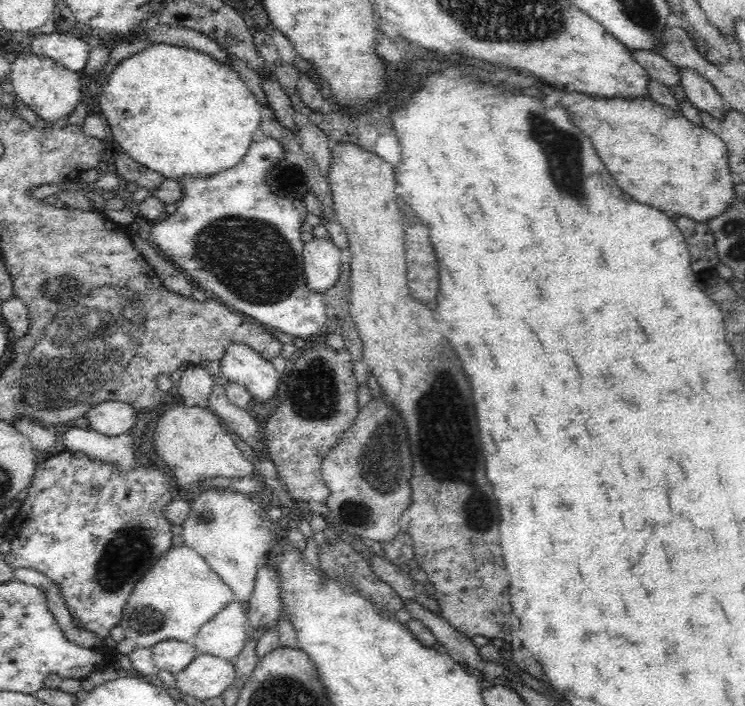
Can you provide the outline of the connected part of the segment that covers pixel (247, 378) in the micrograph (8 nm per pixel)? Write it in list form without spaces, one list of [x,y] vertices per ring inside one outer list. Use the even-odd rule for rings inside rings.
[[[232,343],[220,358],[221,372],[230,383],[246,387],[253,404],[270,402],[276,396],[279,374],[271,361],[244,343]]]

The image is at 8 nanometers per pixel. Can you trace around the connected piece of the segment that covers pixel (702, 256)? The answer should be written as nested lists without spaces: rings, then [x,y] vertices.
[[[676,216],[676,226],[687,242],[691,256],[691,269],[695,274],[712,269],[714,264],[718,264],[714,235],[706,224],[692,221],[685,216]]]

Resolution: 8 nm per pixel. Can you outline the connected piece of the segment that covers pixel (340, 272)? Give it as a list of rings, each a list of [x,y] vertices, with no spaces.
[[[314,237],[302,246],[305,284],[311,292],[324,292],[345,274],[341,248],[330,238]]]

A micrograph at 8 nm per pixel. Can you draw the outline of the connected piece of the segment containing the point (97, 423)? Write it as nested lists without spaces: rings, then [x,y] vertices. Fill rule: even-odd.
[[[120,401],[98,403],[86,413],[89,429],[111,438],[131,432],[137,424],[137,412],[130,404]]]

